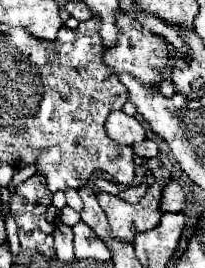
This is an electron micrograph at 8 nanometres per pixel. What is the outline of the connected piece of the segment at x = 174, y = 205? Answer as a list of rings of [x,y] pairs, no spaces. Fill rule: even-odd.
[[[169,181],[161,193],[161,213],[177,213],[185,207],[185,193],[179,183]]]

